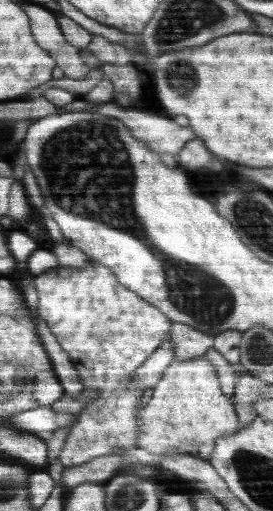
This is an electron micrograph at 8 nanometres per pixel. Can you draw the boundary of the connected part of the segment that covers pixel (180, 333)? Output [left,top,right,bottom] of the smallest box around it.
[169,323,213,361]

